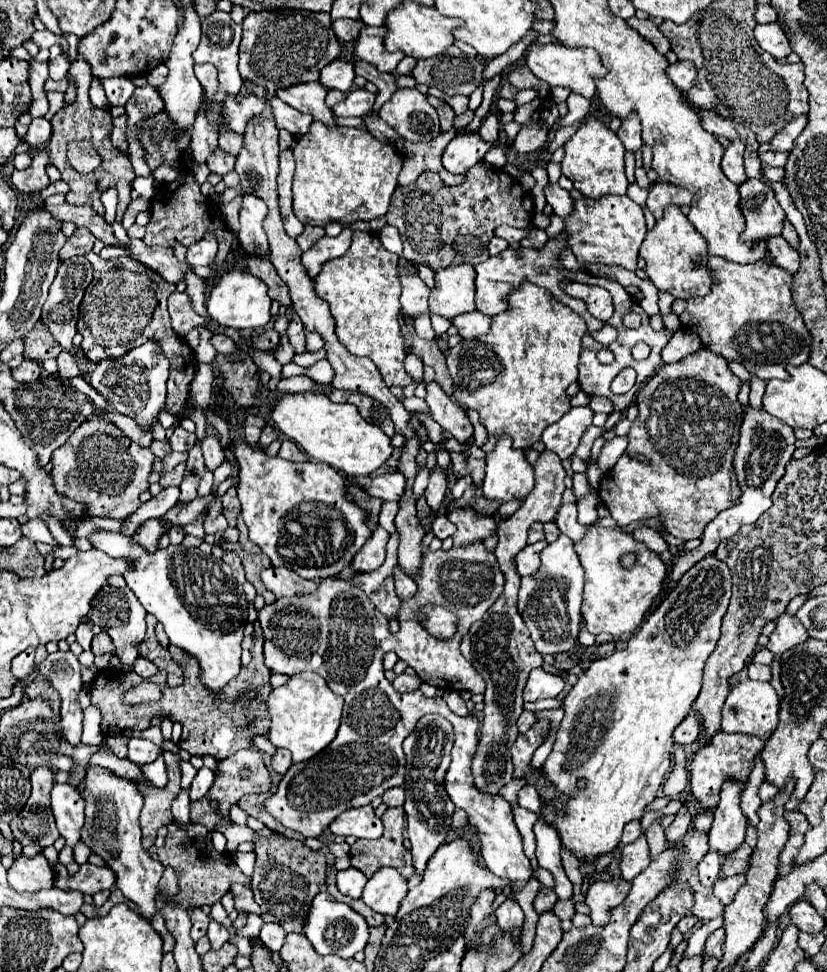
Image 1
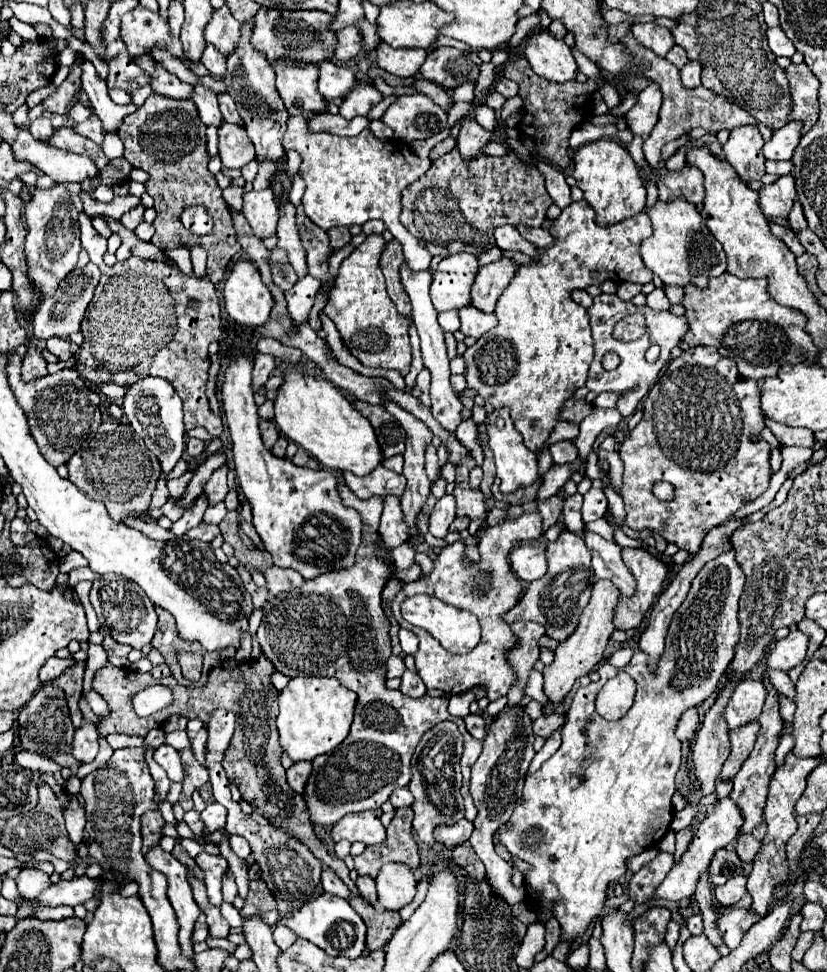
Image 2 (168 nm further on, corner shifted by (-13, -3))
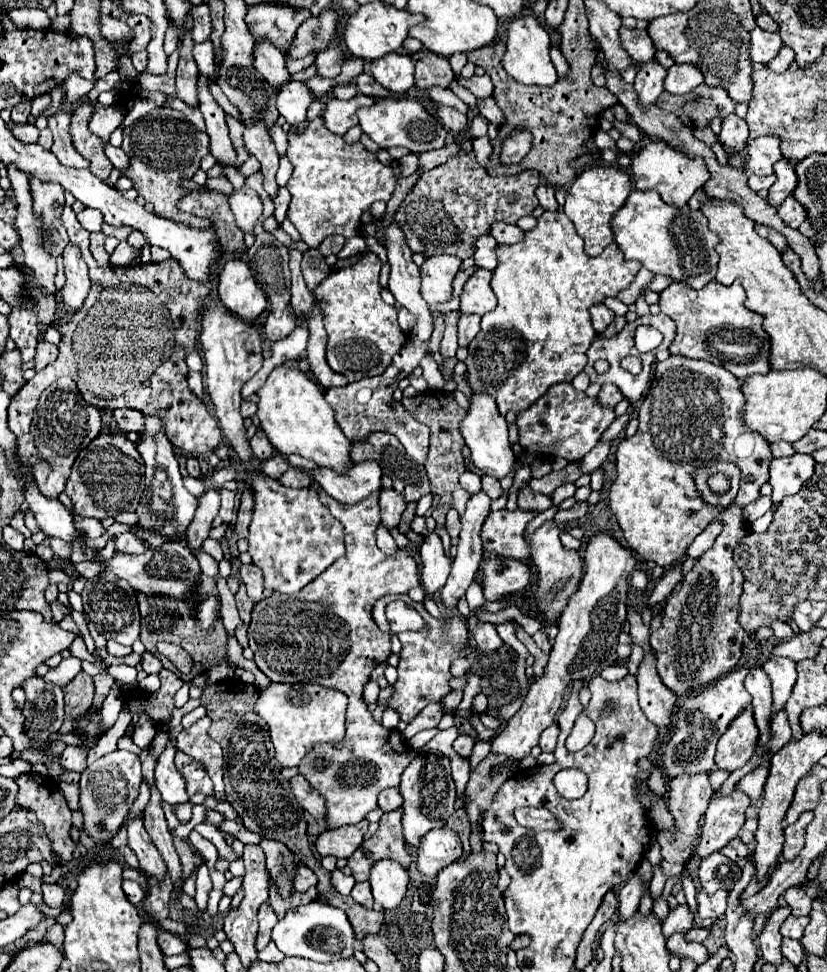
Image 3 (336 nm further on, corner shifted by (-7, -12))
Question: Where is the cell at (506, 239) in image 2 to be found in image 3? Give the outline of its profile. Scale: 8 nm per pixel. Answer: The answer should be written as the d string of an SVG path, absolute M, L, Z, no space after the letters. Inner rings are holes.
M481 235L479 239L475 239L475 253L473 253L475 267L493 271L495 269L495 247L497 243L495 239L491 239L491 235Z

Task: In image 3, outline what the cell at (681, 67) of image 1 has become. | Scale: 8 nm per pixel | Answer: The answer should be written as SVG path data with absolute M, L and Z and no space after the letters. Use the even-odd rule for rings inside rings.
M675 63L669 67L669 73L663 81L665 91L673 93L673 95L683 95L689 93L691 89L695 89L699 83L703 83L703 75L701 69L691 65L691 63Z

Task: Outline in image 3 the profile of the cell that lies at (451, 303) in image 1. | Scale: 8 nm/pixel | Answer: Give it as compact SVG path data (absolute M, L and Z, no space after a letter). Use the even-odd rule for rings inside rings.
M453 255L425 257L421 271L421 297L429 303L445 303L451 299L451 283L459 271L461 259Z

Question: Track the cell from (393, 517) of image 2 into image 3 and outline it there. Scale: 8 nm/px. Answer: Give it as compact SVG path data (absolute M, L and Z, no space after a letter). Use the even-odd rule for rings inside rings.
M381 489L379 505L381 505L381 523L387 529L397 527L401 513L405 511L405 505L407 505L403 495L399 495L395 489Z

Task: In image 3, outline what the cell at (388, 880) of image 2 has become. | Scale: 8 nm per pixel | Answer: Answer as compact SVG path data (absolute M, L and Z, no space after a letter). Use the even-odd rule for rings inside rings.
M381 859L373 863L369 877L375 905L379 909L395 909L407 891L407 871L393 859Z

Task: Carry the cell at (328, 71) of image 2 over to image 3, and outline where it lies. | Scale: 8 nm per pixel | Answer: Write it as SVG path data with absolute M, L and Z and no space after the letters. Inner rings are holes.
M291 81L277 93L277 111L287 119L291 127L303 123L307 107L313 103L313 95L301 81Z

